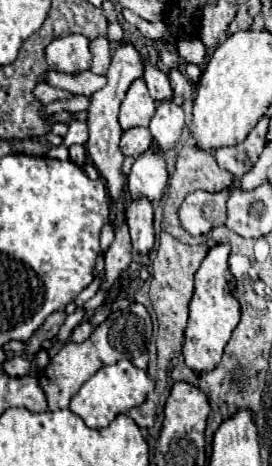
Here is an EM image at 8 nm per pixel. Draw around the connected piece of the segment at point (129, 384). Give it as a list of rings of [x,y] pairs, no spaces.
[[[122,359],[114,365],[102,367],[94,377],[90,377],[80,393],[70,399],[70,411],[82,417],[82,421],[92,429],[108,427],[118,415],[128,413],[132,407],[138,407],[146,401],[146,393],[154,387],[154,381],[146,375],[146,371],[136,369],[130,361]]]

